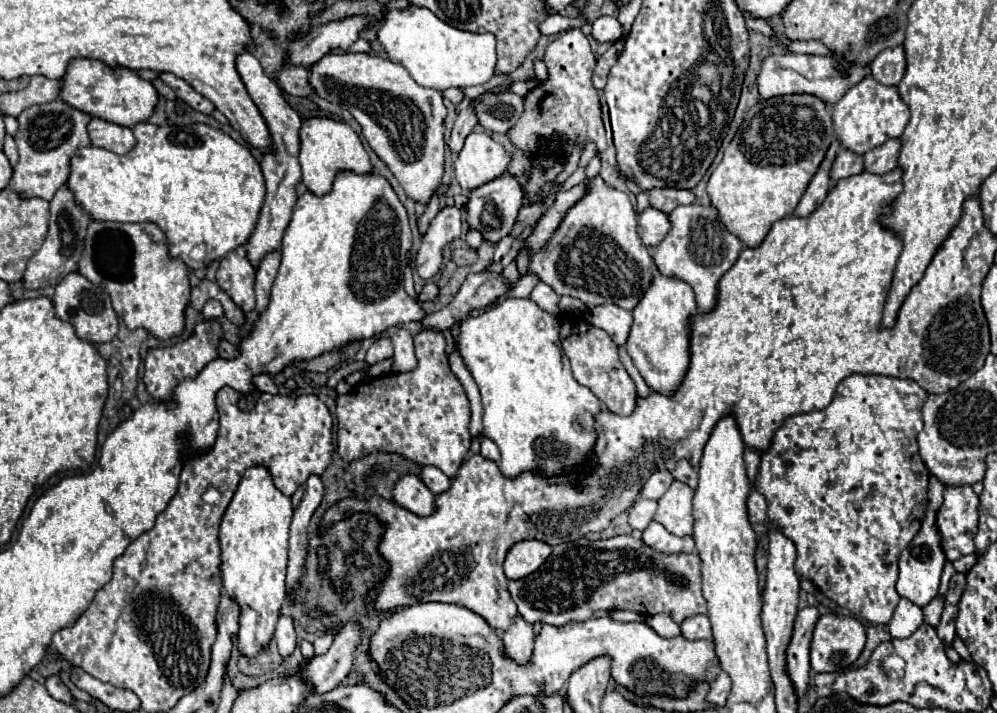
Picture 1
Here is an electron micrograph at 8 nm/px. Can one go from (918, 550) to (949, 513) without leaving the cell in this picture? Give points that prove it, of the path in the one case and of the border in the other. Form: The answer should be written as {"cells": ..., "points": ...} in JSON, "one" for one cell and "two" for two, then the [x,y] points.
{"cells":"two","points":[[945,485],[943,502],[938,510],[935,525],[938,529],[940,544],[947,561]]}

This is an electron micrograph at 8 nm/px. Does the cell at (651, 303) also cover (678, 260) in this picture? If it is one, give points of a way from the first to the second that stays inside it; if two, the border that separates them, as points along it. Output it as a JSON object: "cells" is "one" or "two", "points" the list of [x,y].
{"cells":"two","points":[[656,272],[666,276],[676,276],[676,278],[687,282],[694,291],[699,311]]}

